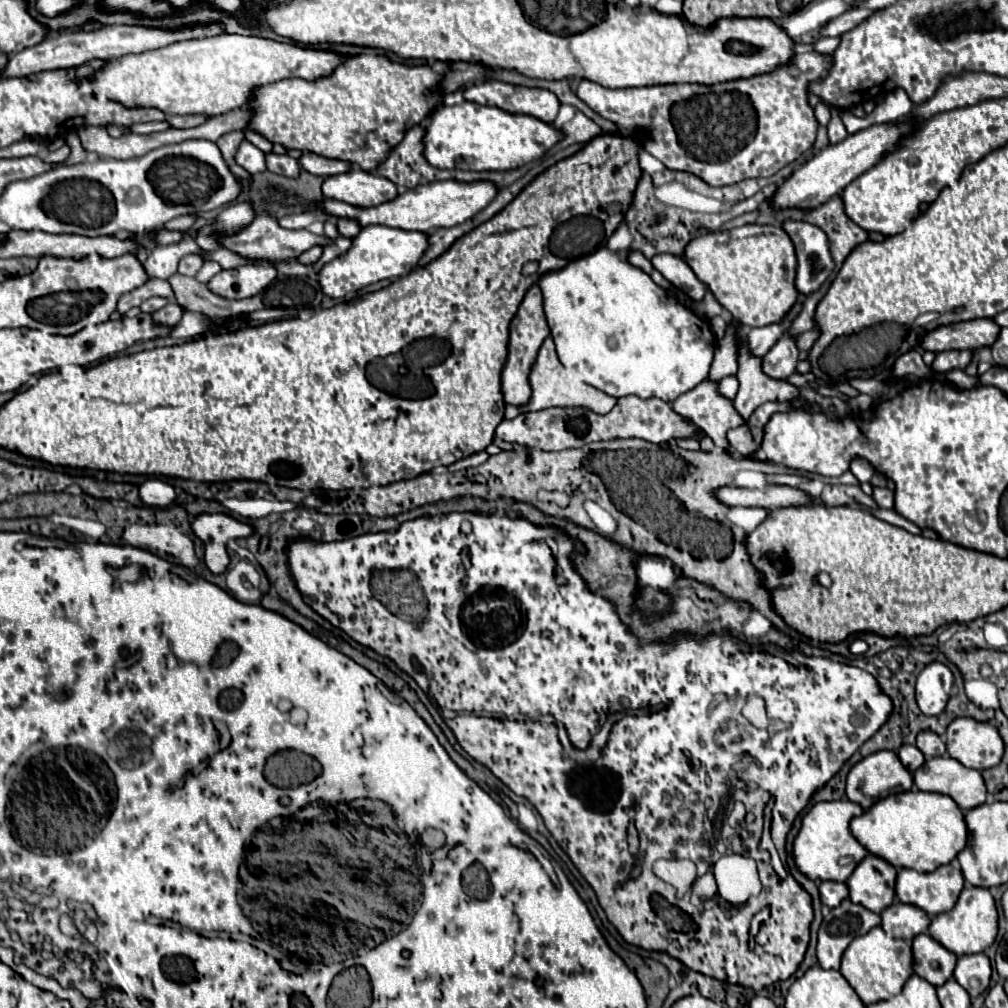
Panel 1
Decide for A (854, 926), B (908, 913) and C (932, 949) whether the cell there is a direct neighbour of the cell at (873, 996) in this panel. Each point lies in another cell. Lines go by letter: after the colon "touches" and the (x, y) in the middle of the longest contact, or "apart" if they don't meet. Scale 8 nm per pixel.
A: touches (851, 941)
B: touches (893, 936)
C: touches (912, 957)

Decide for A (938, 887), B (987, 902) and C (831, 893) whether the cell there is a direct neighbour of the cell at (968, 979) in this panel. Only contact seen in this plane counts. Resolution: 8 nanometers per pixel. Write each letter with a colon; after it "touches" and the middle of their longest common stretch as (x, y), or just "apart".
A: apart
B: touches (971, 954)
C: apart

